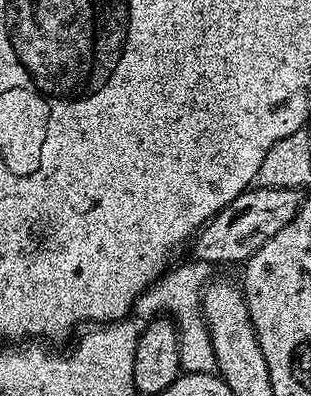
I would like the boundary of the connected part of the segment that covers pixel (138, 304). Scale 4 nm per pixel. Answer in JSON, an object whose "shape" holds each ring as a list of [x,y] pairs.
{"shape":[[[190,261],[172,266],[162,278],[137,297],[133,308],[134,318],[150,321],[166,313],[179,330],[179,365],[187,373],[211,373],[216,370],[215,354],[211,344],[211,330],[203,317],[203,293],[212,282],[212,264]]]}

